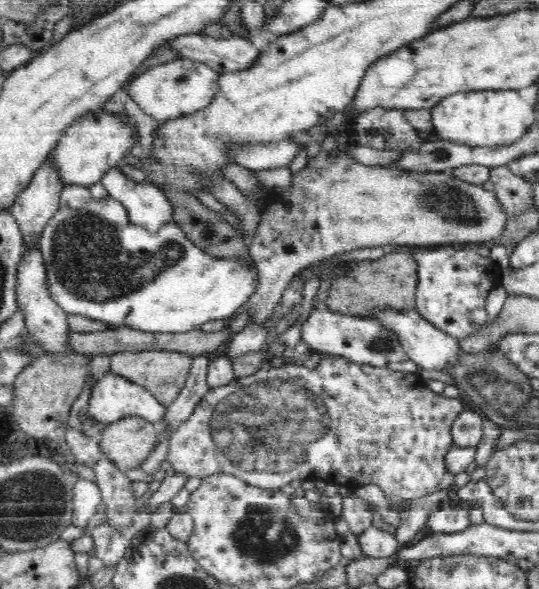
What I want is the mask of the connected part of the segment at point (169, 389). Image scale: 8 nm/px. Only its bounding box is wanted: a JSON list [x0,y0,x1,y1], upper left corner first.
[110,350,192,406]

